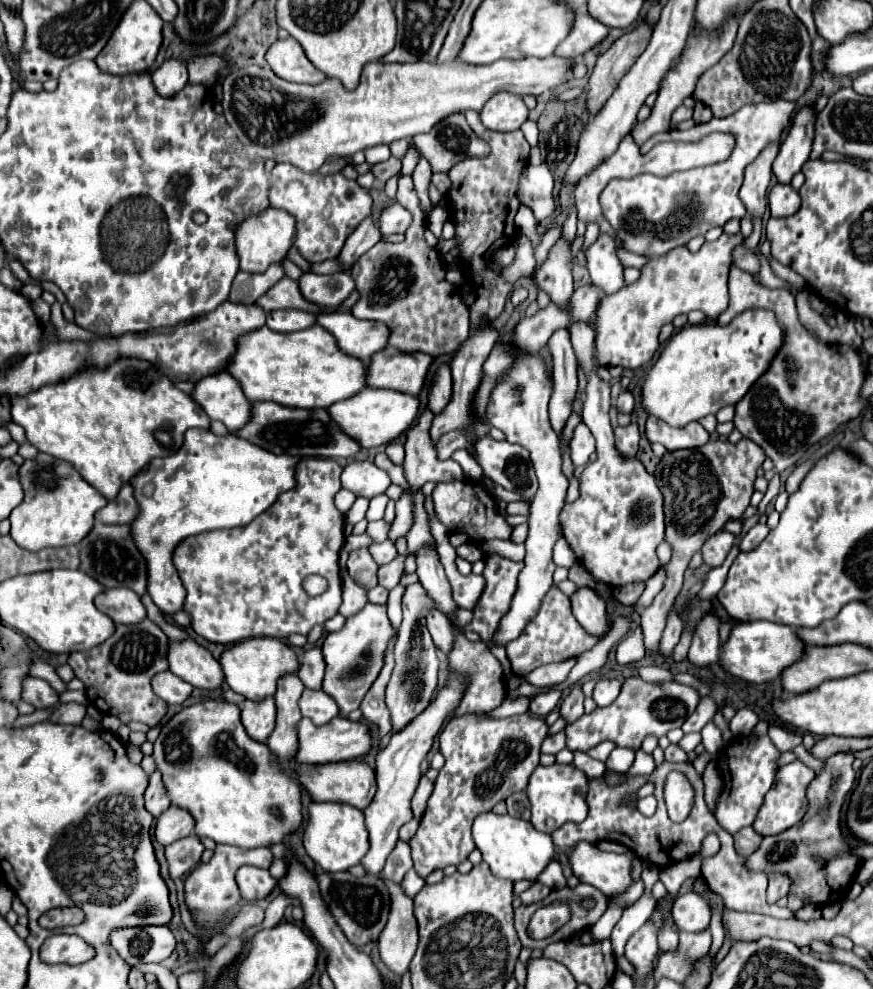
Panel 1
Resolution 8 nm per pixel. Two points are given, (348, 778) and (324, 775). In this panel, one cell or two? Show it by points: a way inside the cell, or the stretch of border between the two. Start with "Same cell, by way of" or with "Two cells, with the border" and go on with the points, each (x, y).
Same cell, by way of (337, 775)

